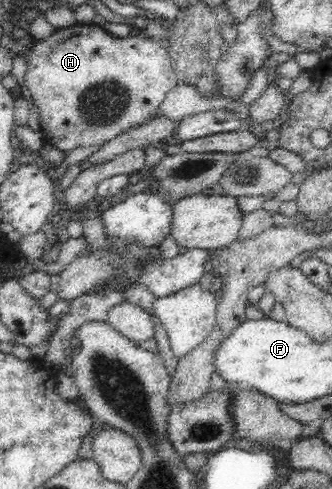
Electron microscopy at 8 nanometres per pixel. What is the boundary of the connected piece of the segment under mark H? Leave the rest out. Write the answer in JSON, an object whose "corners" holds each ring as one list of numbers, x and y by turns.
{"corners":[[77,23,76,25,69,26,67,28,59,28,50,37,43,40,36,40,34,43,27,47,23,51,23,58,27,62,27,71,25,73,24,91,29,91,31,99,33,99,33,105,37,107,37,111,40,115,40,129,44,137,46,144,60,149,63,153,68,154,77,147,89,147,89,145,103,145,115,139,118,135,133,131,137,127,141,127,151,119,155,119,157,116,157,109,161,107,165,95,177,85,179,82,177,74,173,64,171,63,170,54,168,50,155,42,146,40,142,35,136,37,128,36,125,39,119,37,113,37,110,33,106,32,103,27,98,26,95,23]]}

